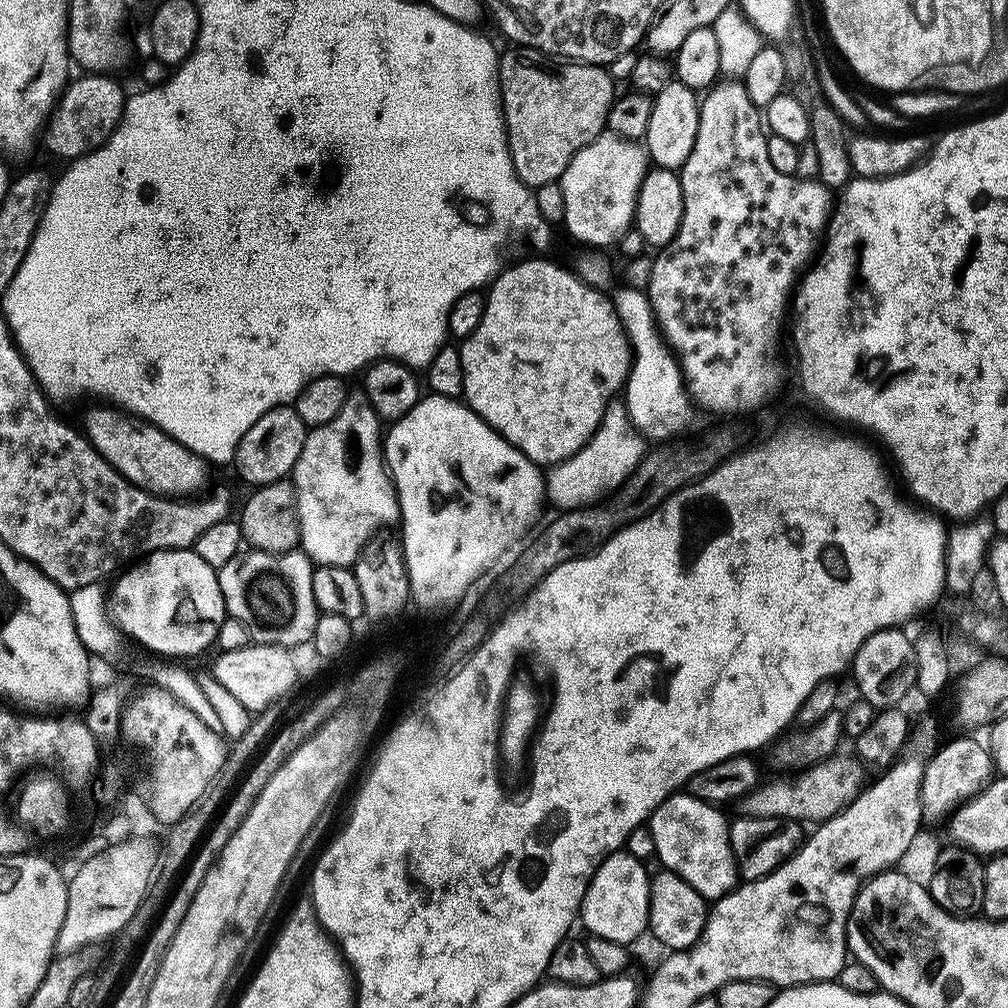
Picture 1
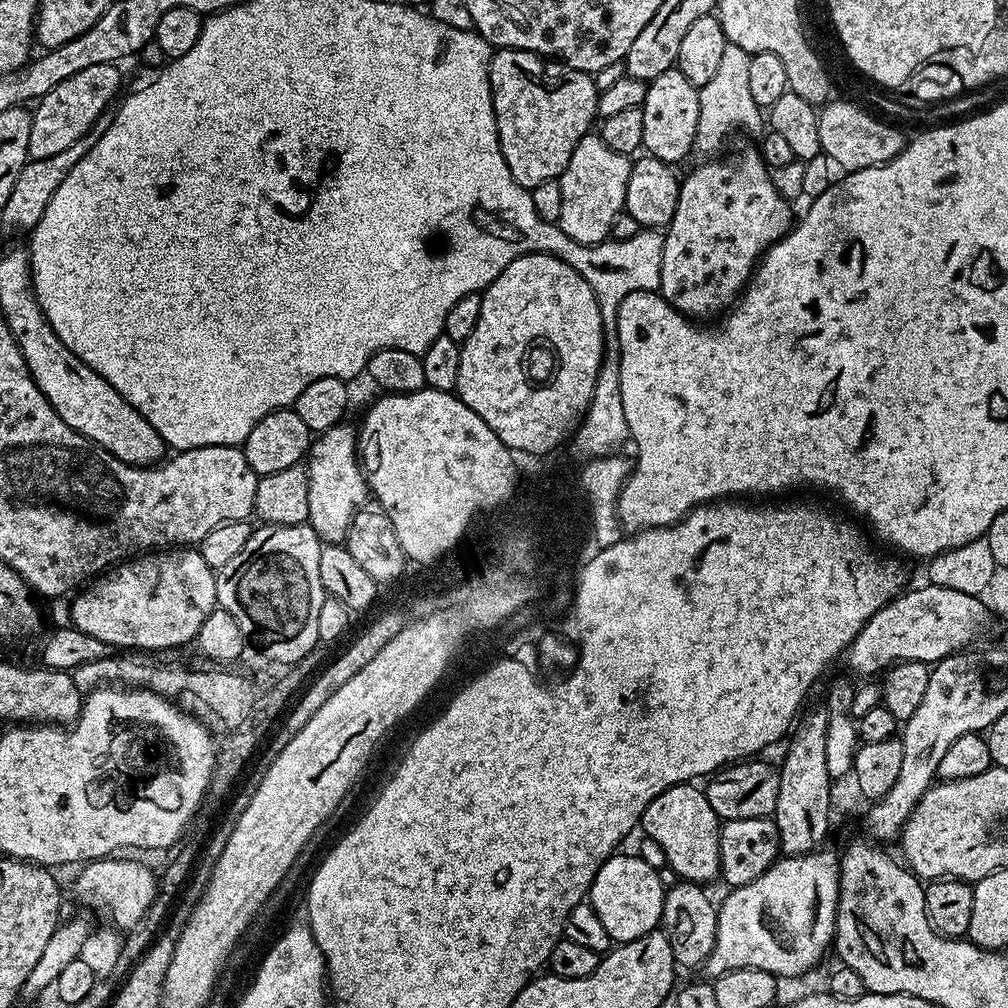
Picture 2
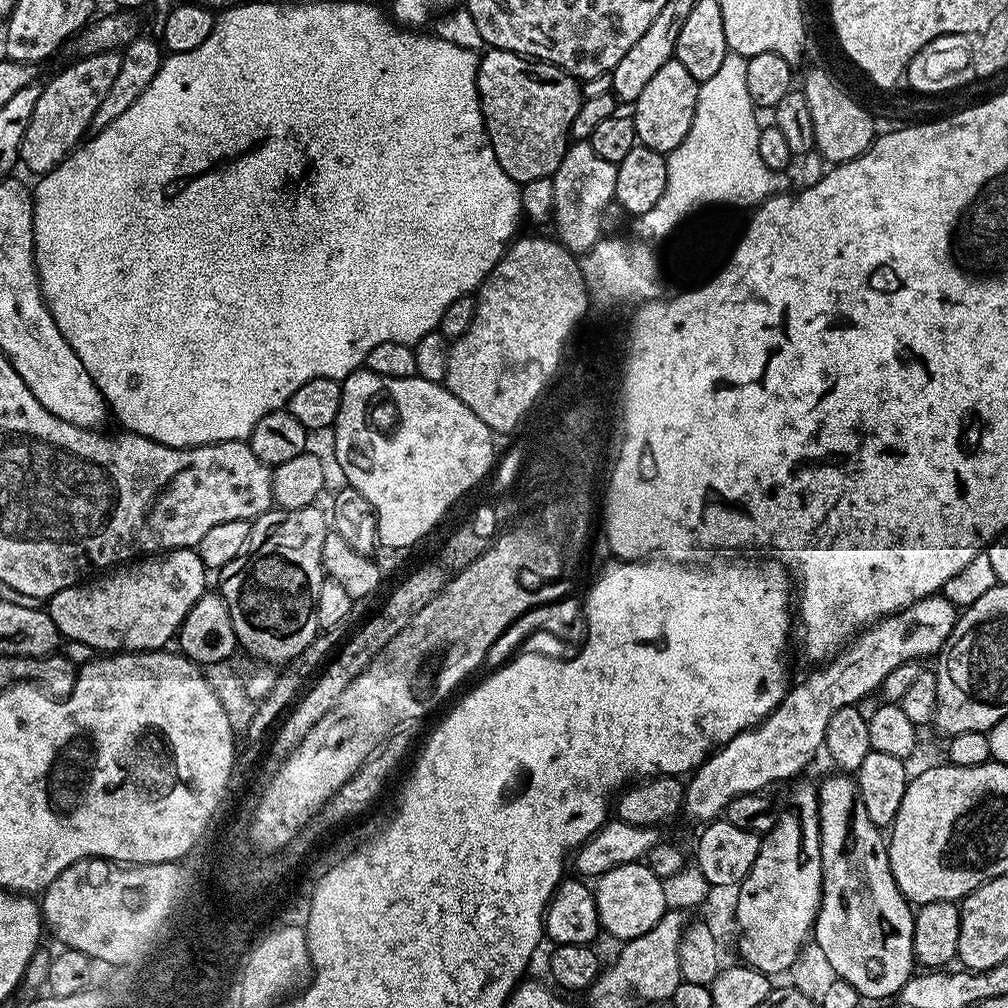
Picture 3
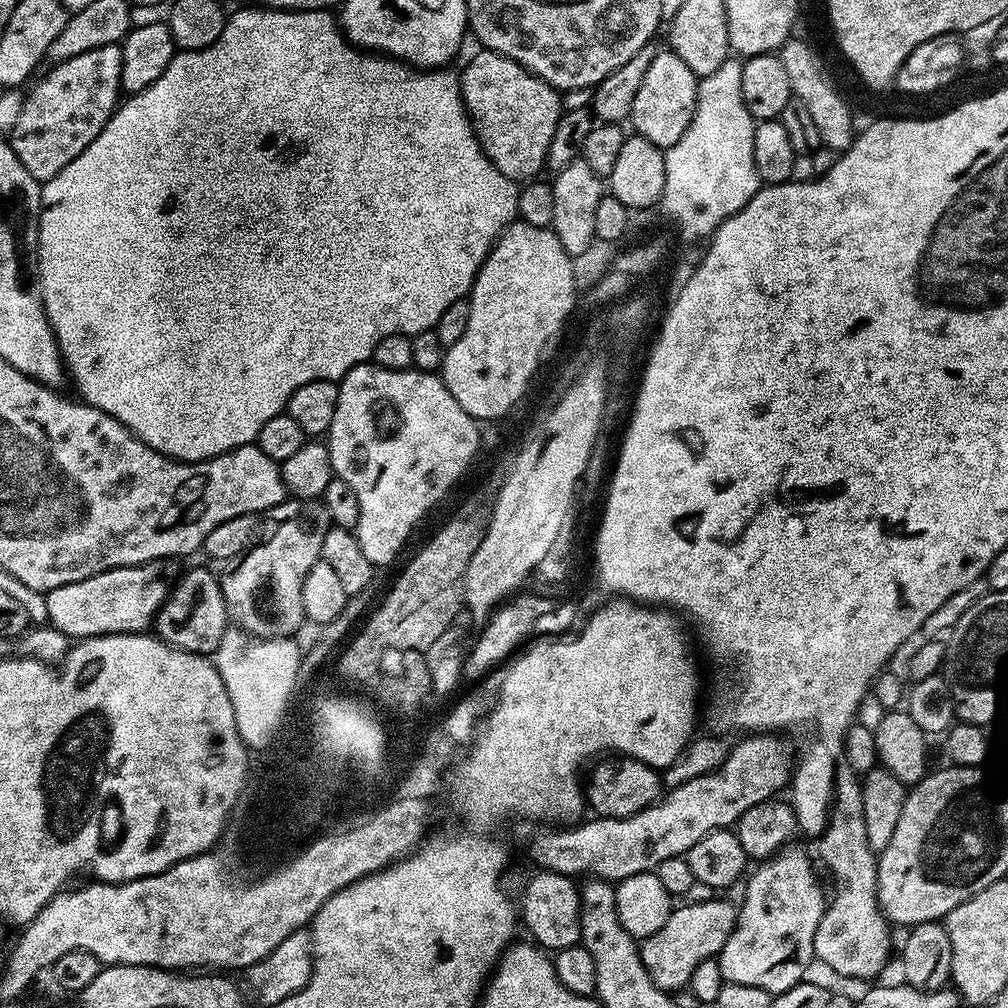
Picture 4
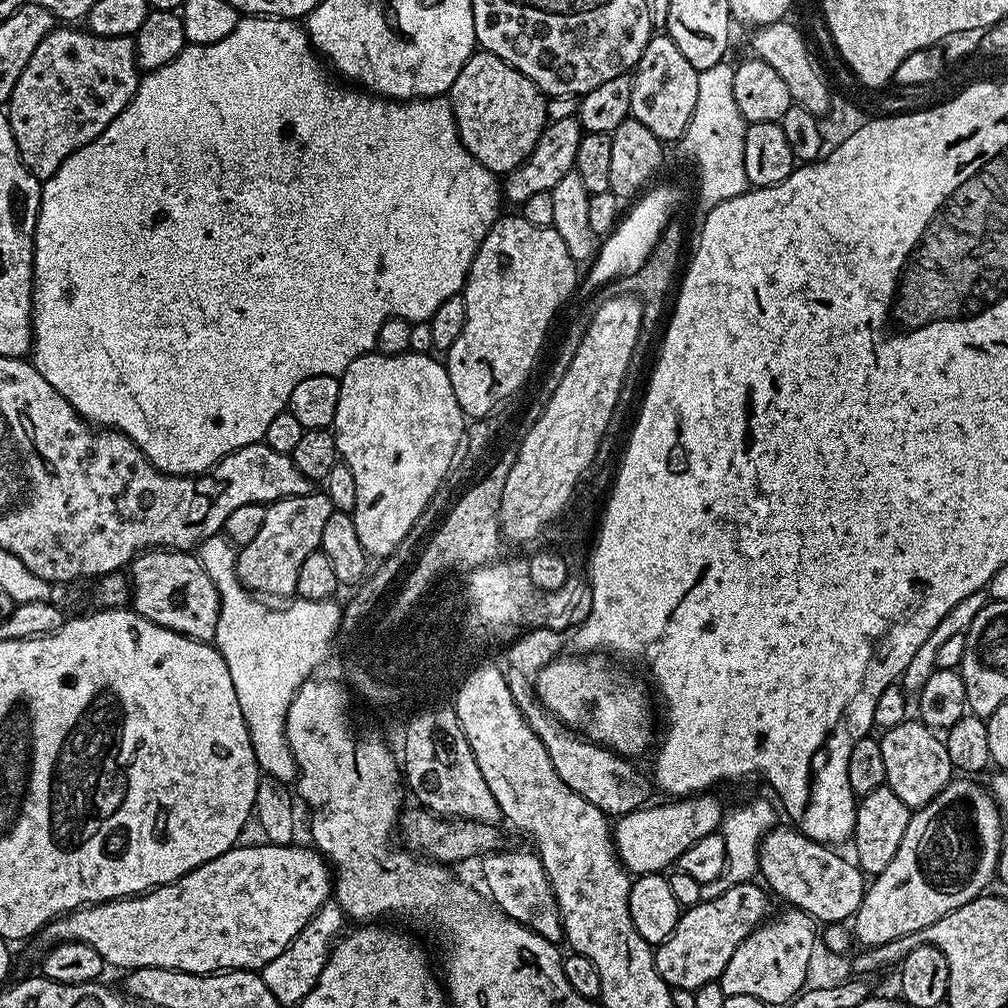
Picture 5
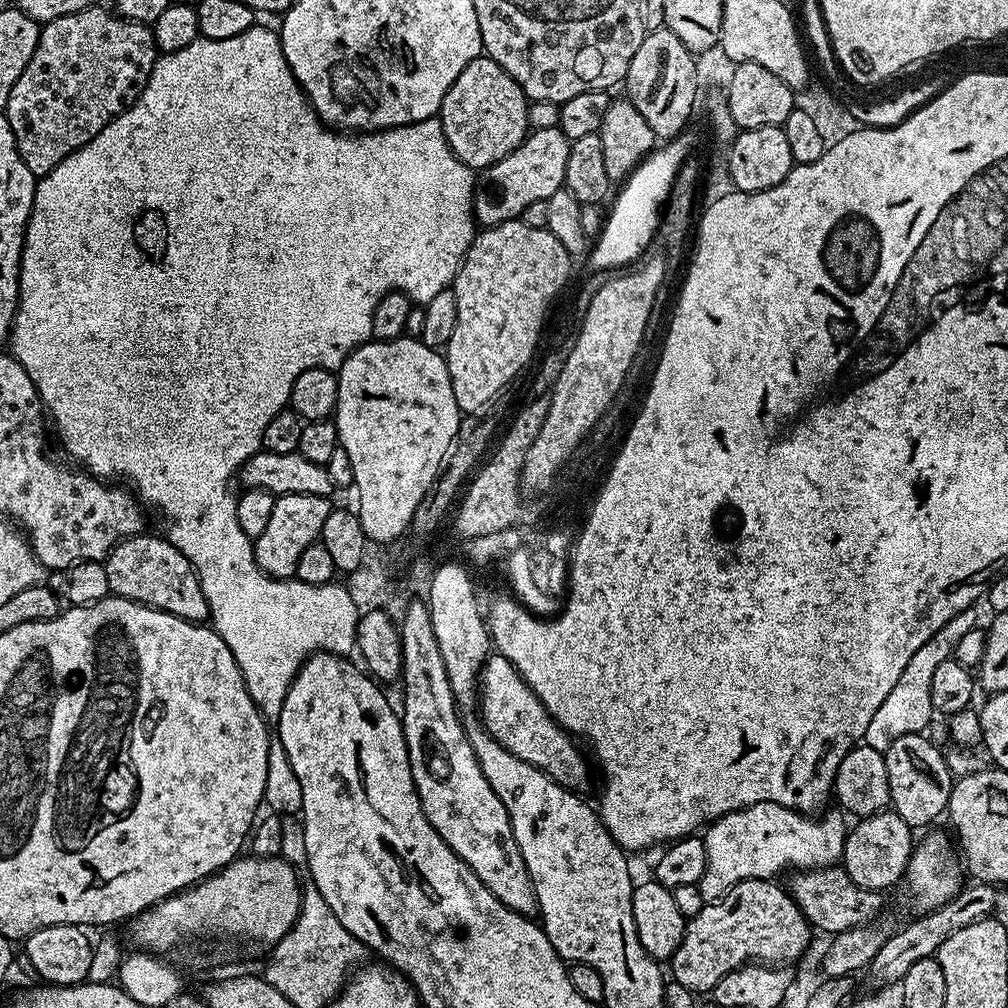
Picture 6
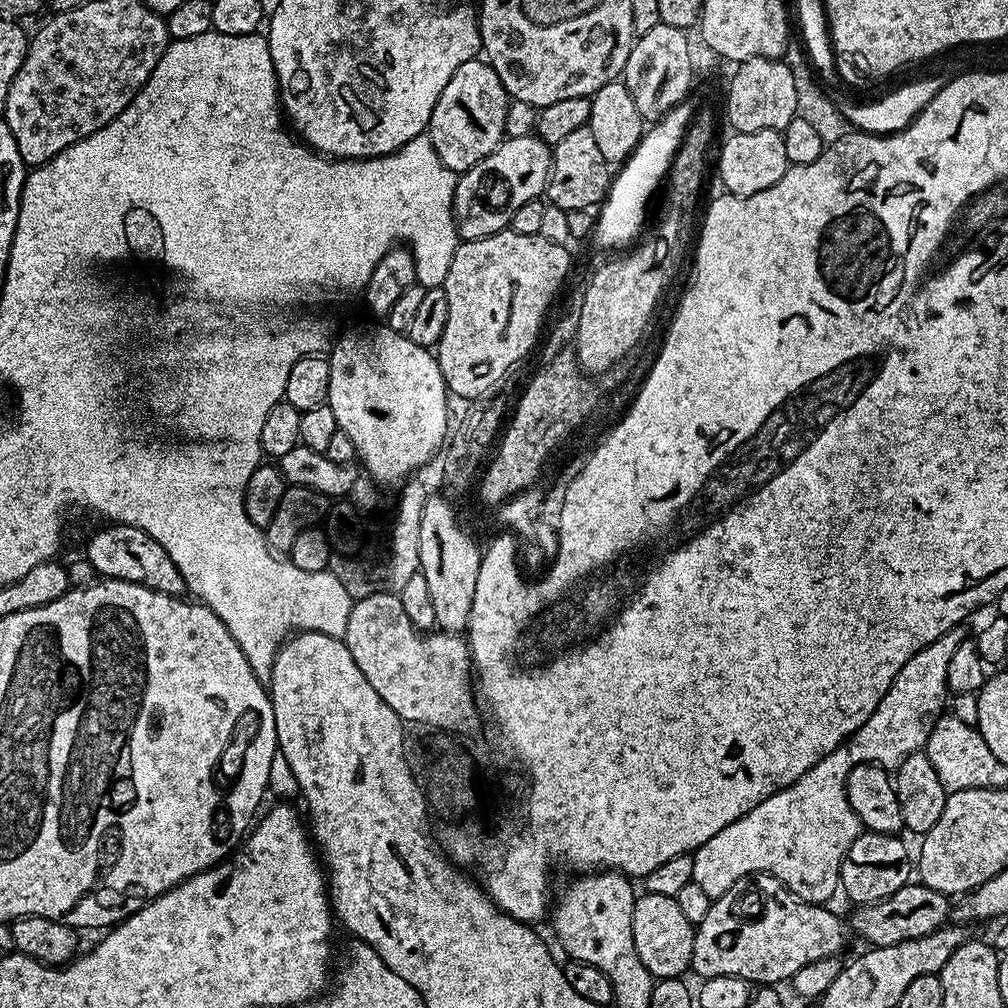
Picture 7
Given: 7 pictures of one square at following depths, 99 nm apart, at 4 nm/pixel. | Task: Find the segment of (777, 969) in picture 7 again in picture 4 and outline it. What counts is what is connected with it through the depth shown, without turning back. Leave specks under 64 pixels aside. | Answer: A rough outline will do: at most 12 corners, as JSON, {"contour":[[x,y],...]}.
{"contour":[[737,905],[673,907],[662,930],[639,941],[654,986],[687,989],[719,957]]}

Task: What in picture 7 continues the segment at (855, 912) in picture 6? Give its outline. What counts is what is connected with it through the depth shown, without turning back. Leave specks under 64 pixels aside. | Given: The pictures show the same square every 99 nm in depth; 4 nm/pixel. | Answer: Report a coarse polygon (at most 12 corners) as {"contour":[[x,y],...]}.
{"contour":[[909,882],[855,909],[850,928],[894,946],[945,926],[949,897]]}

